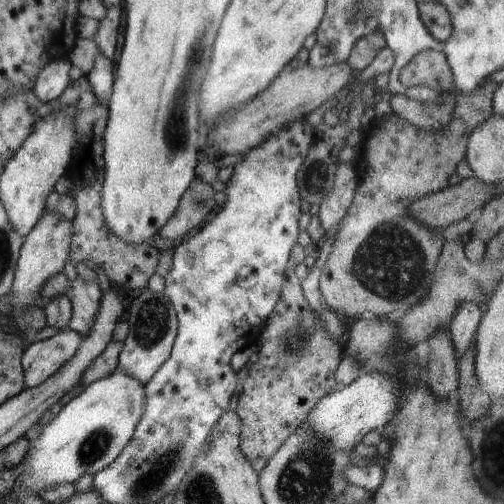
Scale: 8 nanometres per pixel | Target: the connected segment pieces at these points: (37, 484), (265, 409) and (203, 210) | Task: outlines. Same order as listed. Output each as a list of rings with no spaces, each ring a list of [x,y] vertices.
[[[117,369],[114,374],[92,382],[76,398],[72,398],[62,410],[45,424],[40,437],[30,444],[27,465],[17,480],[30,492],[40,495],[58,484],[73,484],[87,472],[95,475],[113,460],[134,436],[136,425],[144,414],[146,388],[136,378]]]
[[[298,242],[292,247],[288,264],[284,270],[282,290],[280,291],[280,300],[276,303],[274,310],[264,322],[262,333],[258,338],[260,350],[257,353],[258,358],[252,364],[250,372],[240,388],[240,396],[237,404],[238,416],[241,418],[242,428],[239,438],[240,452],[248,459],[250,457],[260,457],[269,460],[271,456],[284,444],[284,441],[300,424],[304,423],[308,412],[324,398],[325,395],[332,393],[337,387],[336,370],[338,364],[342,362],[345,351],[340,342],[334,342],[332,336],[325,330],[325,326],[320,317],[310,308],[303,290],[301,281],[294,269],[296,266],[306,260],[304,248]]]
[[[196,175],[186,192],[182,194],[176,212],[158,233],[164,239],[179,243],[190,230],[200,229],[218,212],[219,205],[214,200],[214,194],[212,185]]]

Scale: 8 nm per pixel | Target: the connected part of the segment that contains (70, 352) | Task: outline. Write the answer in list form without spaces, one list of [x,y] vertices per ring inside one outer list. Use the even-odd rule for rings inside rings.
[[[66,329],[30,344],[21,358],[24,388],[40,386],[78,352],[82,336]]]

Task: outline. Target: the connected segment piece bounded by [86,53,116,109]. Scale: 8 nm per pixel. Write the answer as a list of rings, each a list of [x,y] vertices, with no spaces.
[[[104,54],[96,55],[93,68],[86,75],[91,91],[101,107],[107,108],[109,95],[113,91],[115,65]]]

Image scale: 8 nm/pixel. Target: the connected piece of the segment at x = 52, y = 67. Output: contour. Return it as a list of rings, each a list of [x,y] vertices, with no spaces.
[[[55,59],[49,62],[36,76],[32,91],[43,102],[58,101],[71,83],[68,72],[71,62],[68,59]]]

